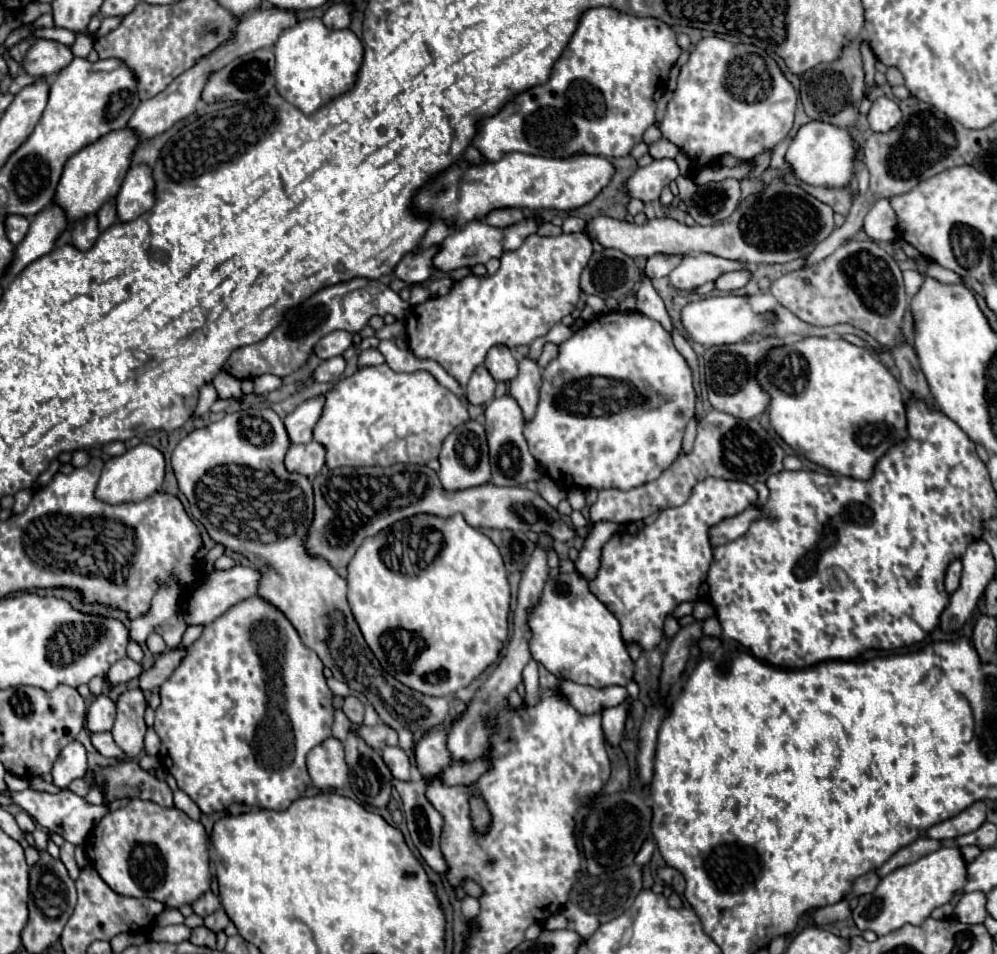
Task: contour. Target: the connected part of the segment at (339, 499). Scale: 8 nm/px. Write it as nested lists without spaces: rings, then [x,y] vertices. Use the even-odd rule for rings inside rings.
[[[393,464],[393,466],[365,466],[365,468],[337,468],[313,478],[315,490],[315,520],[309,532],[307,546],[313,554],[321,554],[333,568],[347,566],[355,550],[365,538],[375,536],[395,520],[413,514],[449,516],[461,512],[475,528],[509,528],[533,530],[549,534],[555,542],[567,542],[577,536],[575,528],[563,520],[557,508],[551,508],[537,492],[527,488],[507,486],[475,486],[473,490],[459,490],[457,494],[445,490],[439,476],[429,466]]]

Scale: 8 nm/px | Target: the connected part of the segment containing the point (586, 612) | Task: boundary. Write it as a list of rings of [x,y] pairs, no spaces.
[[[559,574],[545,584],[541,602],[529,614],[533,638],[529,650],[557,678],[567,678],[593,688],[627,686],[635,672],[635,662],[621,638],[619,620],[613,612],[589,590],[587,580],[573,574]]]

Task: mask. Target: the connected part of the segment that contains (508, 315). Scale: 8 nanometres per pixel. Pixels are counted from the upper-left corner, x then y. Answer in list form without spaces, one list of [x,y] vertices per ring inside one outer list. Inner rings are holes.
[[[583,232],[577,234],[561,234],[555,238],[543,238],[531,234],[519,250],[505,252],[499,260],[501,266],[491,276],[465,276],[463,280],[455,282],[451,292],[441,298],[429,298],[423,304],[411,308],[405,328],[409,338],[409,348],[417,358],[427,358],[439,362],[461,386],[469,382],[469,376],[477,366],[483,364],[485,354],[491,346],[505,344],[515,348],[519,344],[531,344],[535,338],[545,336],[549,328],[561,322],[563,316],[571,314],[577,306],[581,296],[579,276],[581,270],[587,266],[593,254],[593,244],[585,238]]]

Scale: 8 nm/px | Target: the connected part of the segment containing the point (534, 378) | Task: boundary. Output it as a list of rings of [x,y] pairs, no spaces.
[[[525,356],[523,360],[519,360],[519,374],[509,384],[509,394],[517,398],[525,420],[533,418],[535,414],[539,388],[541,388],[541,374],[543,374],[543,368],[539,368],[535,360]]]

